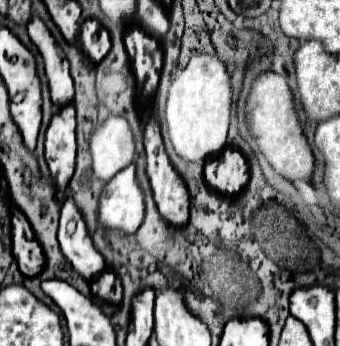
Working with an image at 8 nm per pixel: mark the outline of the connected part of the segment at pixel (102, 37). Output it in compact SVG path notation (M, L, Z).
M86 20L80 26L78 44L80 44L84 58L88 58L92 62L100 62L110 50L110 34L96 20Z

